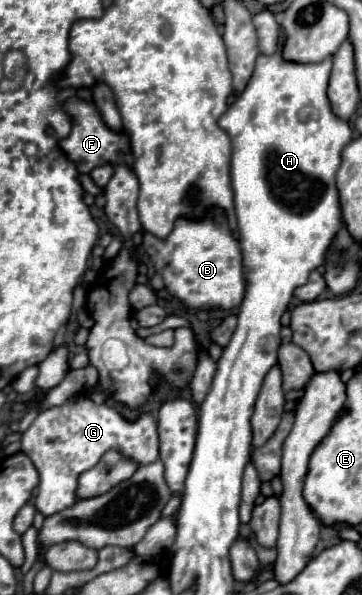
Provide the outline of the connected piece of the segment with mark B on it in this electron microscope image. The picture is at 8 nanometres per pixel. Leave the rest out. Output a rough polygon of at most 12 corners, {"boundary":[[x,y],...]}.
{"boundary":[[222,209],[142,251],[192,309],[236,309],[242,249]]}

